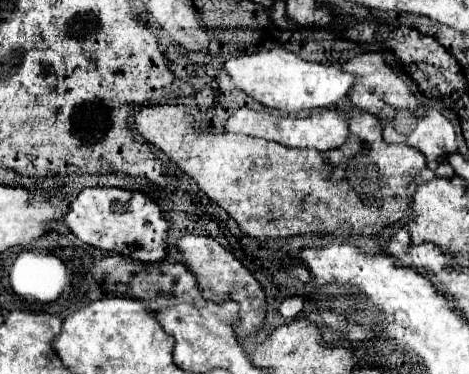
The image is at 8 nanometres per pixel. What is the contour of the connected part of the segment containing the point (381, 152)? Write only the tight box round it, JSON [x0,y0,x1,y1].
[135,105,425,239]

